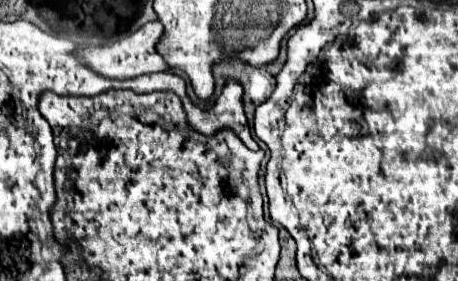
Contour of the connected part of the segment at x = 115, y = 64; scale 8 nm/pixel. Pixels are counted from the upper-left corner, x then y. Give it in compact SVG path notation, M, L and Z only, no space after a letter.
M155 20L155 22L149 22L149 24L141 26L139 30L131 32L131 34L127 34L125 38L121 38L113 44L107 44L107 46L79 44L75 54L85 66L91 66L91 70L95 74L111 78L111 80L129 80L129 78L143 76L143 74L149 74L149 72L163 72L169 66L165 64L165 60L155 50L155 44L157 44L161 32L163 32L163 26L161 26L159 20Z

